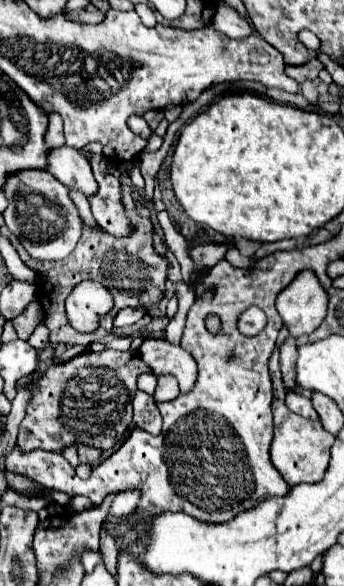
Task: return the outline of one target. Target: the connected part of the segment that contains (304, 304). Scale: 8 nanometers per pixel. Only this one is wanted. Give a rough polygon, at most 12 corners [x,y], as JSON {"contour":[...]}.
{"contour":[[300,271],[276,297],[294,339],[316,331],[328,295]]}

